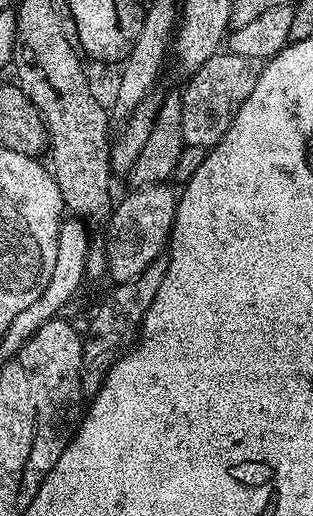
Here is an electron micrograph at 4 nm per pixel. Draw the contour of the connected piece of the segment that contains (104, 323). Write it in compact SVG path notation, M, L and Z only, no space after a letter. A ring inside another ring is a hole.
M159 255L157 260L149 266L132 282L120 282L114 285L113 289L98 306L93 318L83 336L82 346L82 390L84 395L94 396L100 390L103 378L110 369L112 363L136 341L142 327L145 312L153 302L161 281L168 271L169 256Z

